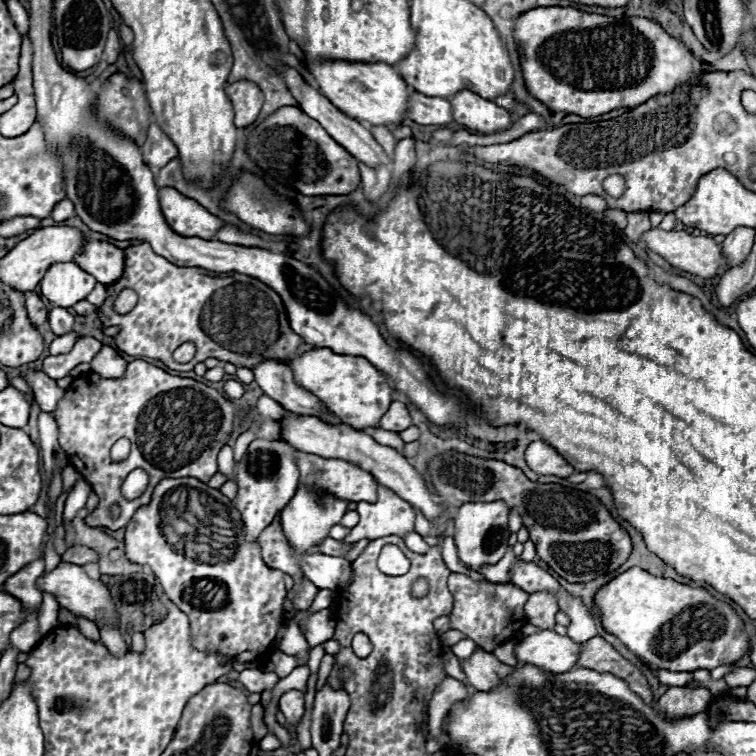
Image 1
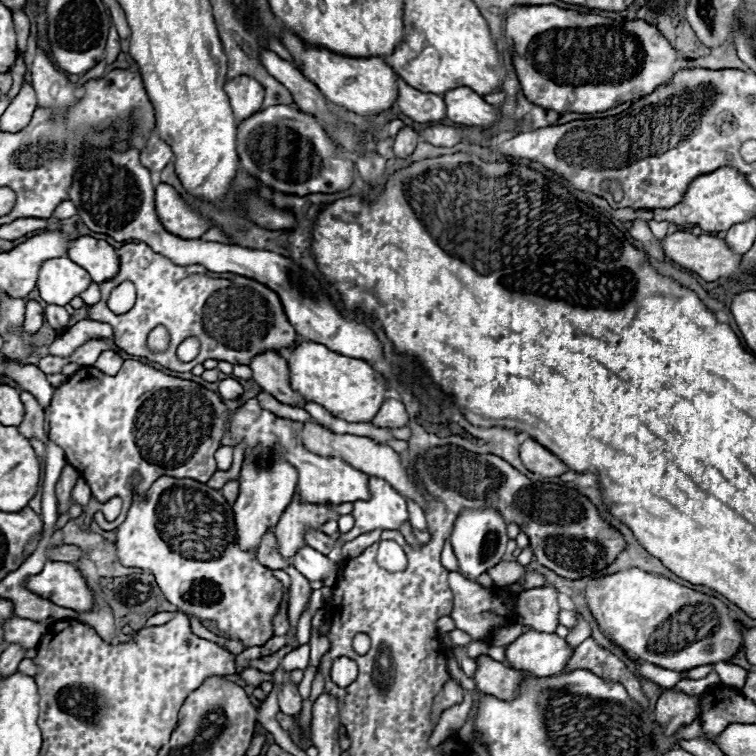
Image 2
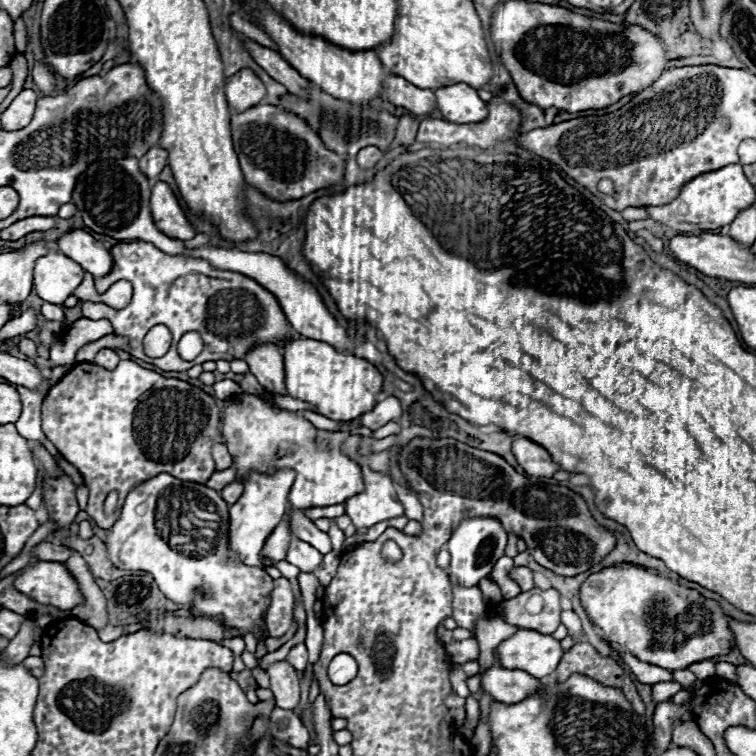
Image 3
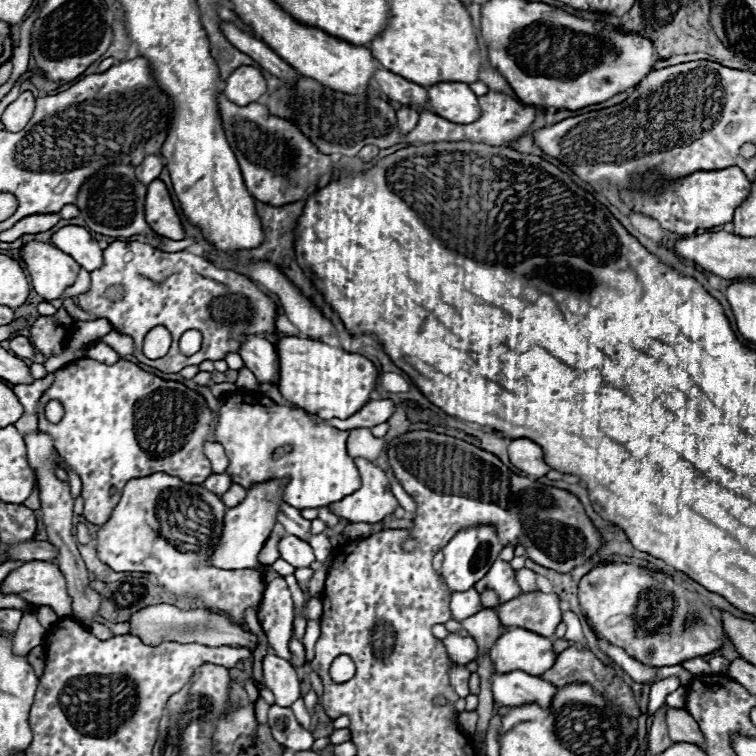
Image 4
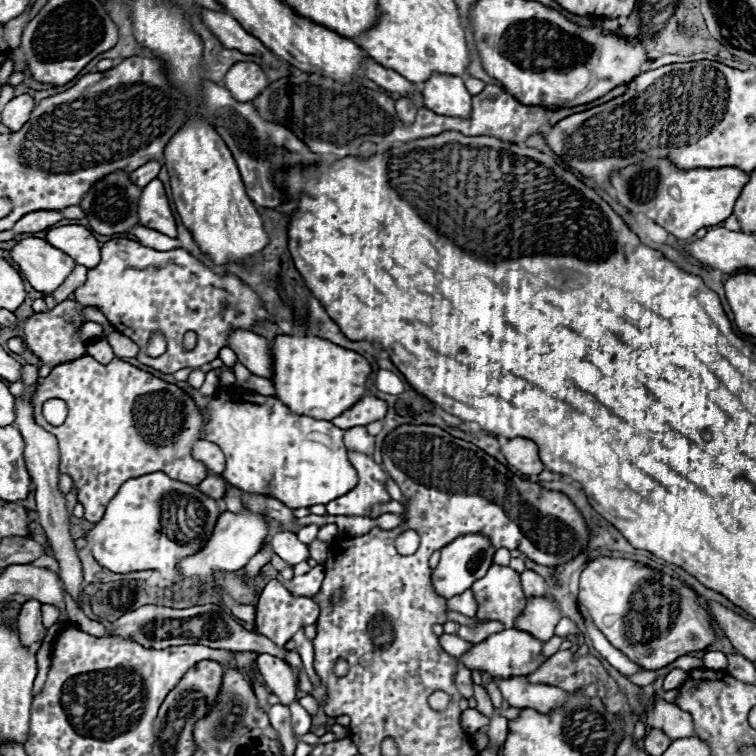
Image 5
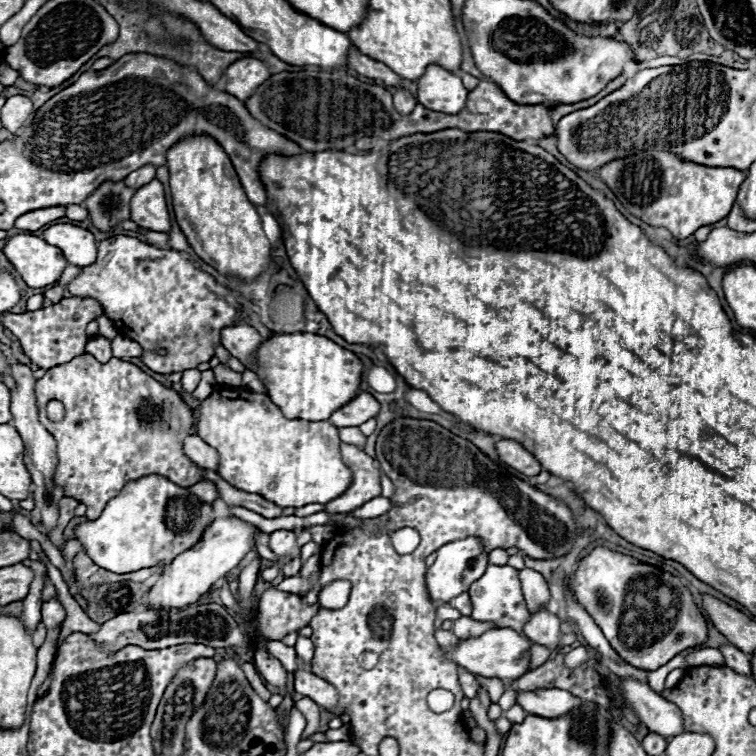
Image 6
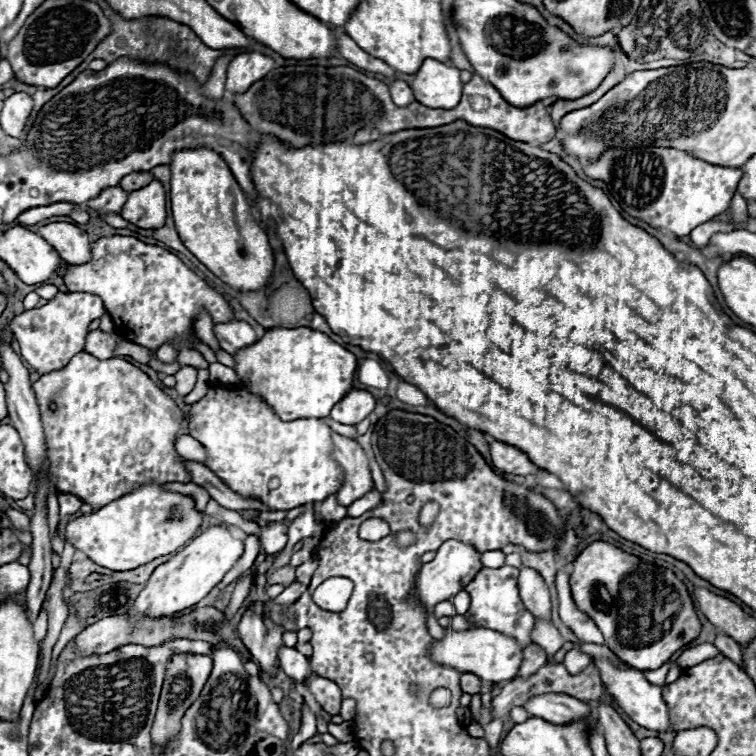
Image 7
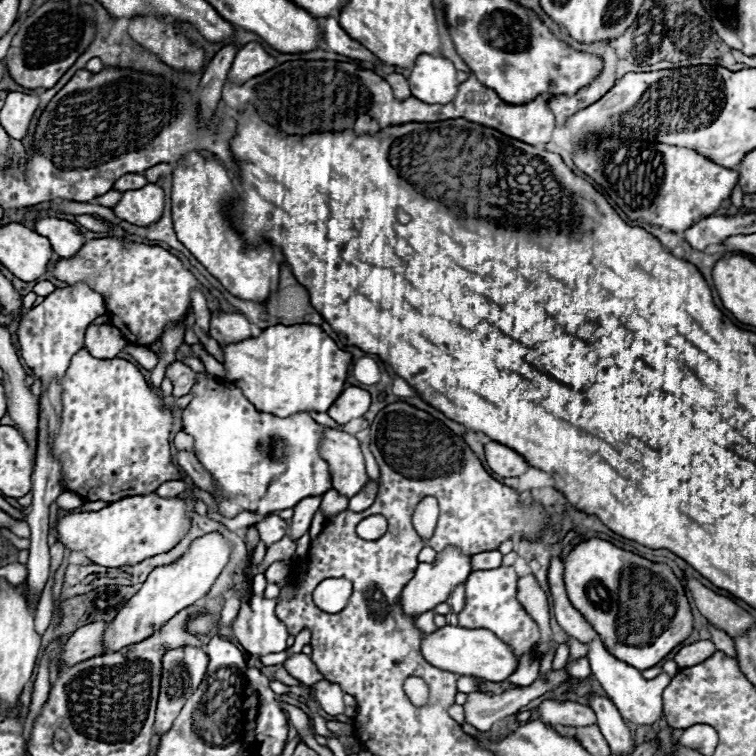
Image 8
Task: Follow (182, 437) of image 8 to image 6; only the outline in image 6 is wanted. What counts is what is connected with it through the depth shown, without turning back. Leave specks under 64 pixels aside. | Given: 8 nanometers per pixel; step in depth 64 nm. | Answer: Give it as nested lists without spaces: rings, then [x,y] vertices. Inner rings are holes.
[[[188,436],[184,440],[184,452],[186,456],[196,462],[200,468],[206,468],[206,470],[218,470],[218,462],[220,462],[220,456],[218,452],[206,444],[202,438],[198,436]]]

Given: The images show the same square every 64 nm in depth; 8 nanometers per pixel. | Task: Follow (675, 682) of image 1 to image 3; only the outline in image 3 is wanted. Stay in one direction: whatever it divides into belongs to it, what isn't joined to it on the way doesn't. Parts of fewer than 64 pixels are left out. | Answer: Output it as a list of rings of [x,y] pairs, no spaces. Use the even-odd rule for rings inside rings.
[[[616,648],[616,652],[620,654],[620,658],[624,660],[624,664],[630,666],[632,674],[642,682],[642,684],[658,684],[658,682],[672,682],[672,672],[668,672],[666,668],[660,666],[652,666],[648,662],[638,660],[636,656],[632,656],[630,652],[624,652],[624,648]]]

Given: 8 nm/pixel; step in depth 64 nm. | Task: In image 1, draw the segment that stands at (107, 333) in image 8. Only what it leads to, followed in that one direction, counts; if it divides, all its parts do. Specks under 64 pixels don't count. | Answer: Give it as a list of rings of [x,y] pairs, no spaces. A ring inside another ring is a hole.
[[[102,346],[90,364],[92,364],[92,372],[96,372],[102,378],[112,378],[112,380],[122,378],[128,366],[128,362],[112,346]]]

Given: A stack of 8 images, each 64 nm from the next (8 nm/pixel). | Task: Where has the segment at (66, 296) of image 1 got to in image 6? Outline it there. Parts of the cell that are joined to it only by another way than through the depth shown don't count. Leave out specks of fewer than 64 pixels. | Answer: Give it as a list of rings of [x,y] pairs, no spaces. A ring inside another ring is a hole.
[[[16,234],[2,250],[30,288],[52,288],[68,260],[58,248],[32,234]]]

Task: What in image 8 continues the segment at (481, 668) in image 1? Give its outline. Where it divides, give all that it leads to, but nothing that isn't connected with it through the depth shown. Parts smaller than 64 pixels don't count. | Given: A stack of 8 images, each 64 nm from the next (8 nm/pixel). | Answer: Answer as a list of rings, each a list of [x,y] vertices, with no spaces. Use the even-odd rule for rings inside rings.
[[[544,700],[534,708],[534,714],[538,714],[542,722],[550,722],[552,726],[590,726],[596,722],[596,714],[590,706],[570,700]]]

